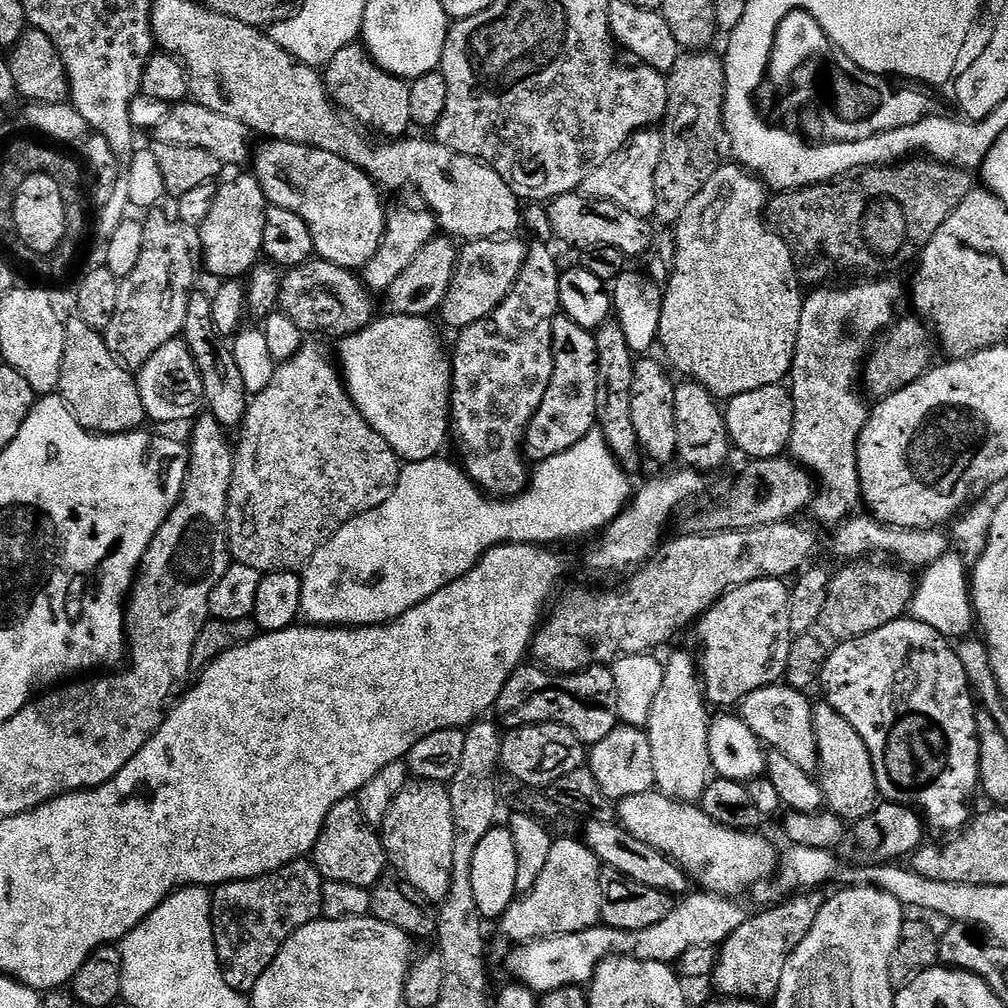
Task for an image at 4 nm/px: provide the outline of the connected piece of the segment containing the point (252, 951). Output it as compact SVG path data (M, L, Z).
M301 858L265 876L231 880L212 892L214 946L230 990L251 994L282 945L299 928L321 919L324 881L311 859Z

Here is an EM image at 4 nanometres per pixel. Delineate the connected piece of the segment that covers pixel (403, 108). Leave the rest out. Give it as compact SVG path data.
M357 42L338 50L338 54L334 54L334 58L323 65L322 75L324 89L328 91L332 103L337 109L345 113L348 111L361 129L373 128L381 132L384 138L404 138L409 135L408 128L413 127L410 118L410 83L382 70L363 43Z

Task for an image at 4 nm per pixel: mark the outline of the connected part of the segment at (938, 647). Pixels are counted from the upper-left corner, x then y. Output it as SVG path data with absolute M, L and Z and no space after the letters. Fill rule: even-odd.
M901 618L882 626L882 630L874 630L862 638L854 638L842 646L838 646L829 656L824 659L824 668L820 671L819 683L824 684L823 699L858 734L862 734L862 742L866 742L866 750L870 750L870 758L874 762L874 778L878 782L878 790L881 797L890 804L907 804L910 808L919 811L925 825L936 832L948 832L944 834L959 833L961 828L968 825L970 811L968 803L972 800L972 795L977 795L980 782L980 747L978 746L978 726L976 725L976 713L978 711L977 701L974 699L972 685L968 683L966 670L963 669L962 662L959 661L957 649L953 647L950 640L934 630L933 626L928 626L913 618Z

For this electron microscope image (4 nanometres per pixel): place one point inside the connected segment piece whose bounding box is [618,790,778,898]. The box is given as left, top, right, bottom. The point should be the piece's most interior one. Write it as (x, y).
(726, 862)

